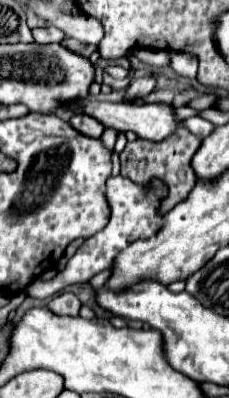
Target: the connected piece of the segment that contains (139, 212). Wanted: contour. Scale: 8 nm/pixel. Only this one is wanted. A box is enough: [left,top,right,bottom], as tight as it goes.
[27,176,165,298]

